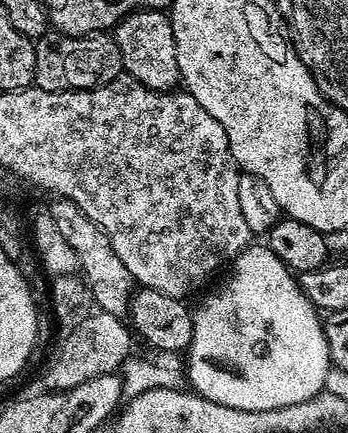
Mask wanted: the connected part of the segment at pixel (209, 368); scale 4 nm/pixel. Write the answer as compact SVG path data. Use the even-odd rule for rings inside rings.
M257 243L247 245L245 251L239 257L234 258L228 272L230 272L230 278L215 293L208 294L199 303L198 309L196 305L193 310L194 338L188 350L188 358L190 357L189 388L193 392L199 393L201 397L212 399L212 403L220 403L224 407L236 407L240 411L272 411L280 407L292 407L292 403L304 403L304 399L312 399L318 393L323 392L325 377L332 368L324 321L319 310L315 308L314 304L306 297L304 290L301 289L297 276L269 247L265 244L257 245Z

